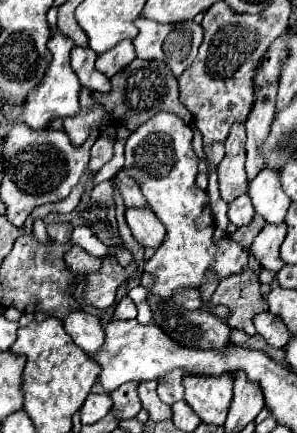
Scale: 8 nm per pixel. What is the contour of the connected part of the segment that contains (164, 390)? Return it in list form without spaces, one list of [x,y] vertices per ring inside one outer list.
[[[175,370],[175,374],[167,374],[167,378],[163,378],[163,382],[159,382],[157,386],[157,394],[165,404],[173,404],[177,400],[183,398],[183,374],[179,374],[179,370]]]

